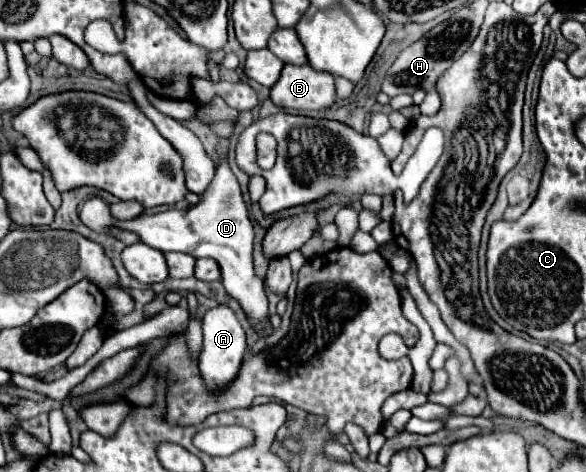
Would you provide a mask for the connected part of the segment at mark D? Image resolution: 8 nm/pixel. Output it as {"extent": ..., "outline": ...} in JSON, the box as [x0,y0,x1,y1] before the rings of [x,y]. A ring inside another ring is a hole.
{"extent":[79,161,269,329],"outline":[[[223,161],[217,167],[217,173],[207,187],[207,191],[201,195],[199,203],[189,207],[189,209],[167,209],[161,213],[143,213],[135,219],[121,221],[111,215],[109,203],[105,203],[99,197],[91,197],[85,201],[81,213],[79,213],[83,225],[87,225],[95,233],[109,233],[109,229],[119,229],[119,231],[131,231],[139,237],[141,243],[155,247],[163,253],[167,251],[183,251],[191,253],[193,257],[211,257],[219,263],[221,273],[223,273],[223,285],[227,293],[237,299],[251,323],[253,329],[261,329],[269,321],[267,313],[267,295],[263,291],[263,279],[255,275],[253,269],[253,223],[249,219],[247,205],[241,195],[239,181],[235,179],[233,171],[229,165]]]}

